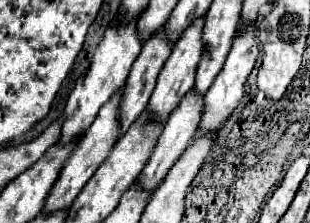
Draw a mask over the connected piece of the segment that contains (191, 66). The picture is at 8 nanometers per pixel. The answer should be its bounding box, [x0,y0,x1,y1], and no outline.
[147,17,205,121]

